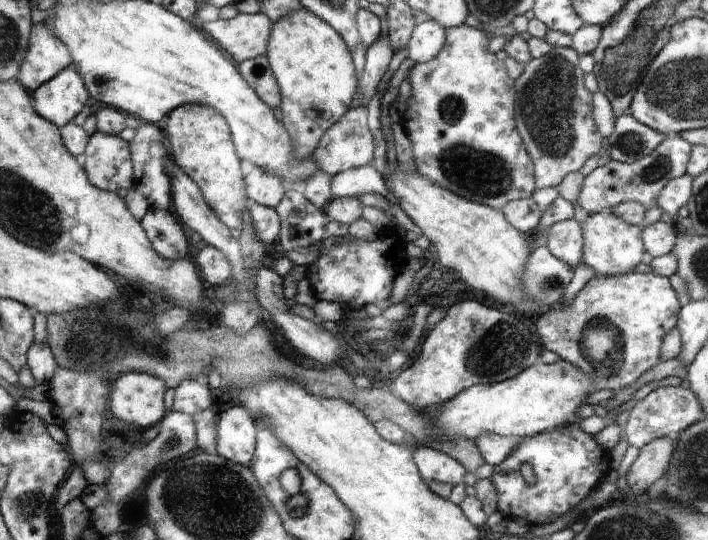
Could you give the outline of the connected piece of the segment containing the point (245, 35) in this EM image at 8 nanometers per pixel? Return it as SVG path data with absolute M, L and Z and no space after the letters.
M260 12L256 14L238 13L230 19L204 21L200 25L218 42L218 46L234 59L234 62L244 62L250 58L264 56L268 53L269 40L273 34L274 22L268 15Z

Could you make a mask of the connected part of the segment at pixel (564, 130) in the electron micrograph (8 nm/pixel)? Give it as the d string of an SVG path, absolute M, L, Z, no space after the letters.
M554 47L548 54L532 58L515 80L515 126L534 164L535 190L558 186L566 174L580 170L592 154L604 148L592 120L590 92L584 86L579 58L572 47Z

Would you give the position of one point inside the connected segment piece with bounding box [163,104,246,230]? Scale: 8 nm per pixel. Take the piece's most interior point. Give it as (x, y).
(199, 140)

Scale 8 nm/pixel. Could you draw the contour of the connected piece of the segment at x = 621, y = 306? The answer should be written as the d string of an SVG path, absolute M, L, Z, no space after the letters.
M638 271L622 276L596 275L586 282L569 305L561 303L543 310L536 320L536 330L542 348L558 354L560 359L571 362L578 370L582 370L590 378L590 382L593 382L594 392L602 389L617 392L636 382L661 362L662 342L666 334L677 327L677 319L680 317L678 310L680 304L668 277Z

